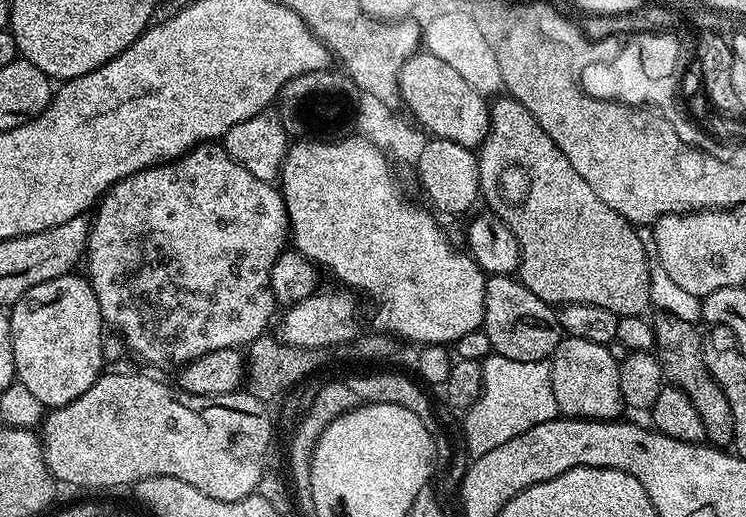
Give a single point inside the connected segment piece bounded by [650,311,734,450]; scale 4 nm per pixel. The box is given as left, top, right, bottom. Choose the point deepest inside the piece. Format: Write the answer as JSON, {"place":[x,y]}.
{"place":[680,349]}

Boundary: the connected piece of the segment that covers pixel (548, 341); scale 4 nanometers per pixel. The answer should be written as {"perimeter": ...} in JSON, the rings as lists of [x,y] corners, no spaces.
{"perimeter":[[[488,276],[484,282],[484,332],[490,334],[490,346],[493,353],[506,358],[514,358],[514,362],[538,362],[548,360],[562,339],[562,329],[557,309],[551,304],[542,302],[538,294],[534,294],[519,279],[512,276]]]}

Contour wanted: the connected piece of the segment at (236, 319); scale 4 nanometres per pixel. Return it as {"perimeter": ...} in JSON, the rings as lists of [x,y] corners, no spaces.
{"perimeter":[[[209,142],[196,145],[191,152],[185,152],[175,160],[153,164],[151,168],[144,168],[141,172],[119,180],[104,193],[95,212],[96,220],[94,216],[86,249],[86,279],[98,298],[105,325],[112,327],[113,324],[117,328],[113,329],[118,333],[125,349],[129,353],[133,352],[142,363],[153,364],[156,368],[175,369],[177,366],[189,364],[207,352],[223,348],[243,349],[265,335],[267,328],[264,327],[271,322],[272,311],[277,311],[278,308],[270,286],[270,274],[274,270],[274,262],[285,251],[290,240],[288,211],[283,195],[275,183],[254,178],[254,174],[234,162],[234,158],[230,158],[230,154],[219,143]]]}

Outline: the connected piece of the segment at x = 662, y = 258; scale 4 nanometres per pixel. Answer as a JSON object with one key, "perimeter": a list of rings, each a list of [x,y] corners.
{"perimeter":[[[728,211],[686,212],[656,221],[658,262],[690,294],[698,297],[728,288]]]}

